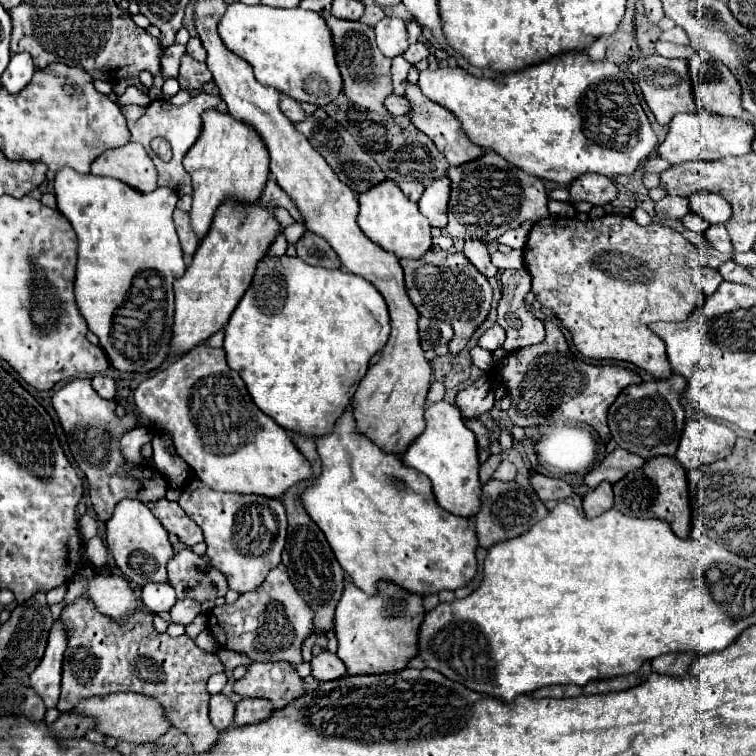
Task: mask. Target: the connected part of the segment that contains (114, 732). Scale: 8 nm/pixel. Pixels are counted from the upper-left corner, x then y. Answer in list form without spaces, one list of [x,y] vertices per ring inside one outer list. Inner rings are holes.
[[[109,694],[109,696],[91,696],[89,700],[81,700],[77,708],[69,710],[71,714],[83,714],[95,720],[97,732],[111,736],[115,740],[125,740],[133,744],[143,744],[143,742],[155,742],[161,734],[169,730],[169,722],[163,714],[163,706],[157,700],[151,700],[149,696],[143,694]]]

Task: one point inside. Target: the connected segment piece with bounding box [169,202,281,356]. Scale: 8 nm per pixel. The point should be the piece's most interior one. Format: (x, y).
(205, 296)

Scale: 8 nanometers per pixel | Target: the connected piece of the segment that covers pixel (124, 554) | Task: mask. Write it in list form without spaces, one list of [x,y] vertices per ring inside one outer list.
[[[125,498],[115,506],[113,516],[107,520],[107,546],[115,558],[117,568],[121,568],[127,580],[133,580],[139,586],[167,580],[165,564],[175,552],[169,544],[167,530],[159,524],[159,520],[143,502]]]

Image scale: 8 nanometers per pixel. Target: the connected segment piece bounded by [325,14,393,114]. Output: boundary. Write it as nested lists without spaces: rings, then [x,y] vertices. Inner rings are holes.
[[[325,16],[325,22],[331,30],[333,44],[335,44],[335,56],[337,56],[337,66],[343,78],[343,94],[359,104],[365,110],[373,110],[379,114],[387,114],[383,108],[383,100],[393,92],[391,88],[391,60],[381,54],[381,50],[375,44],[375,34],[373,28],[363,24],[363,22],[353,22],[353,20],[341,20],[335,16]]]

